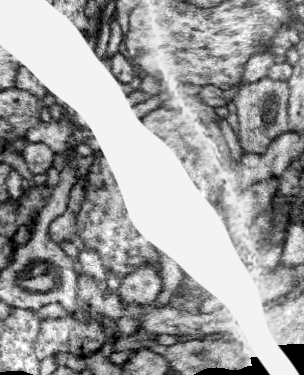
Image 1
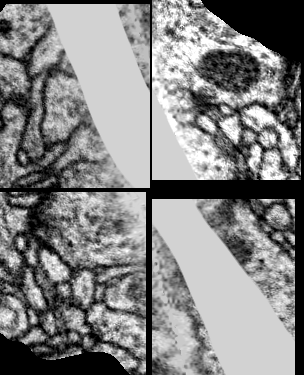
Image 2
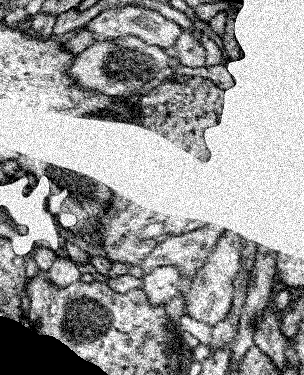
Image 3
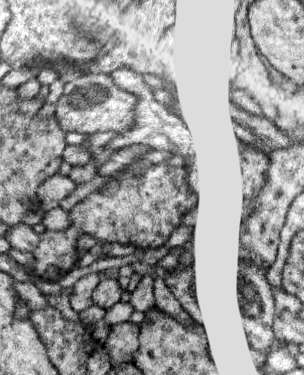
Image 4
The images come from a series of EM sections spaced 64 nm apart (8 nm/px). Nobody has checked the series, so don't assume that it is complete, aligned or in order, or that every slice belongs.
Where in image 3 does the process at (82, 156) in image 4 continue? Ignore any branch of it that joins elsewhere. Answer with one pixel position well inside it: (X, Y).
(160, 283)

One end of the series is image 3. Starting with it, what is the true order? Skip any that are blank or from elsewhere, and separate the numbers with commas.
3, 2, 1, 4

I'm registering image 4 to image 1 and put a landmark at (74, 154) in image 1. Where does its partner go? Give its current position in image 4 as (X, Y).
(99, 257)

